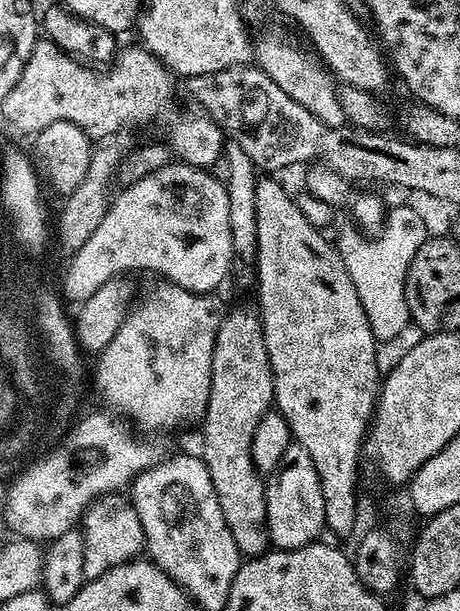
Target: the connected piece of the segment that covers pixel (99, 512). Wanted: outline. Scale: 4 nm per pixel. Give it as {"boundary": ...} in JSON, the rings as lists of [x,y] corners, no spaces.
{"boundary":[[[119,492],[105,493],[103,497],[97,497],[87,509],[83,510],[84,558],[82,559],[82,571],[85,578],[101,577],[106,571],[123,565],[125,561],[139,558],[145,552],[144,532],[142,523],[138,519],[138,511],[127,496],[120,496],[124,495]]]}

